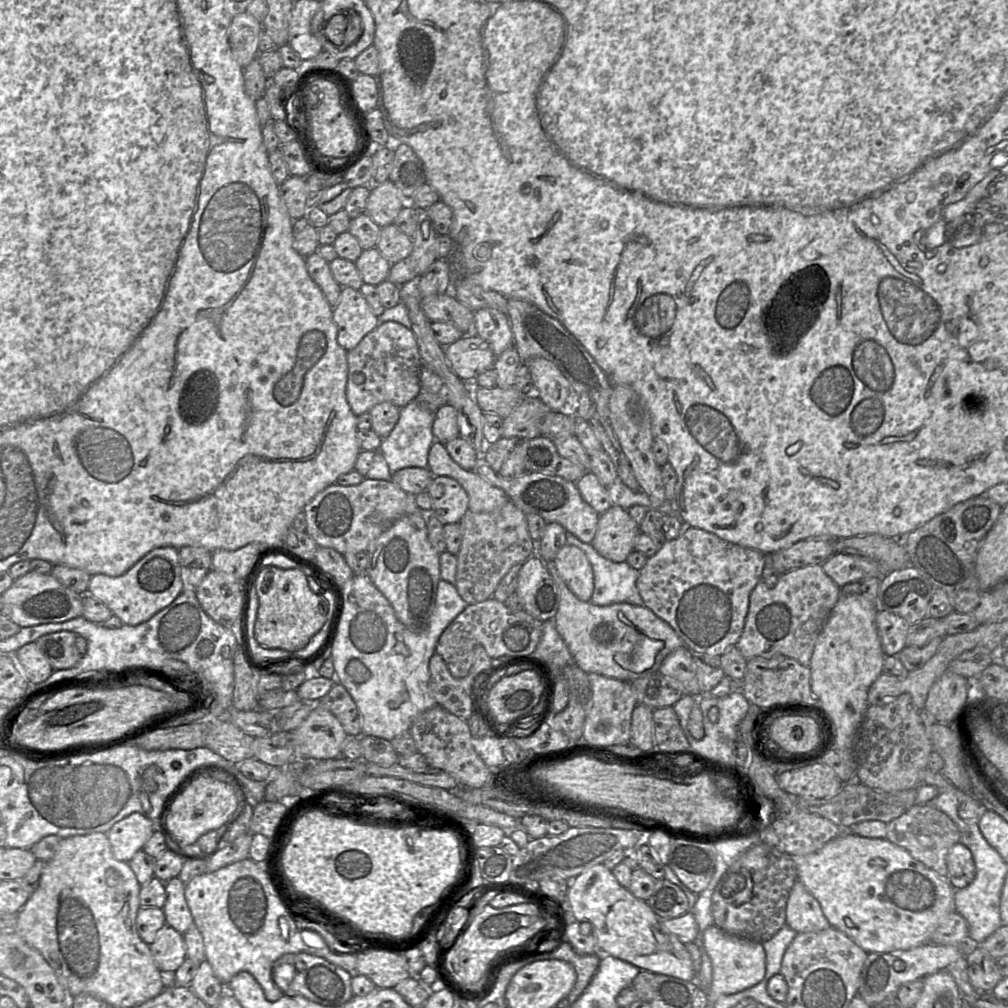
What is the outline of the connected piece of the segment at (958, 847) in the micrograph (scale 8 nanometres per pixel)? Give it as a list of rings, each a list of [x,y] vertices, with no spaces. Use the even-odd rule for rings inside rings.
[[[956,843],[950,849],[946,865],[948,882],[954,890],[967,887],[975,878],[976,868],[970,850],[962,843]]]

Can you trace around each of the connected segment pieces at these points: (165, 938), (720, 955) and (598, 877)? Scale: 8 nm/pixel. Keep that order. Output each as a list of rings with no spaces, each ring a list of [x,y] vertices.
[[[168,925],[162,928],[149,948],[160,971],[175,972],[187,958],[183,935]]]
[[[715,924],[703,932],[703,943],[712,963],[712,983],[708,1000],[715,1002],[721,995],[735,994],[755,986],[765,976],[766,955],[762,943],[724,932]]]
[[[597,864],[576,876],[570,882],[567,900],[577,922],[588,922],[591,924],[593,935],[602,954],[614,956],[642,969],[642,971],[696,982],[693,961],[685,944],[663,926],[661,919],[646,901],[636,898],[627,888],[622,887],[611,870],[603,864]]]

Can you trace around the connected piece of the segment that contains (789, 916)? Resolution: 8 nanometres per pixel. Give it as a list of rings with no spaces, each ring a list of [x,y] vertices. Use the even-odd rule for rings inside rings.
[[[798,879],[787,902],[786,924],[797,933],[818,932],[831,926],[819,902]]]

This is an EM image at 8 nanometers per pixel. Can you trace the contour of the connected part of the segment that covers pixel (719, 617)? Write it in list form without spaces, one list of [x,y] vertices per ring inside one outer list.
[[[683,523],[682,533],[666,541],[648,558],[639,572],[637,588],[645,606],[667,622],[693,654],[721,656],[736,645],[743,632],[750,594],[761,580],[765,563],[766,555],[758,550],[727,542],[713,533]]]

